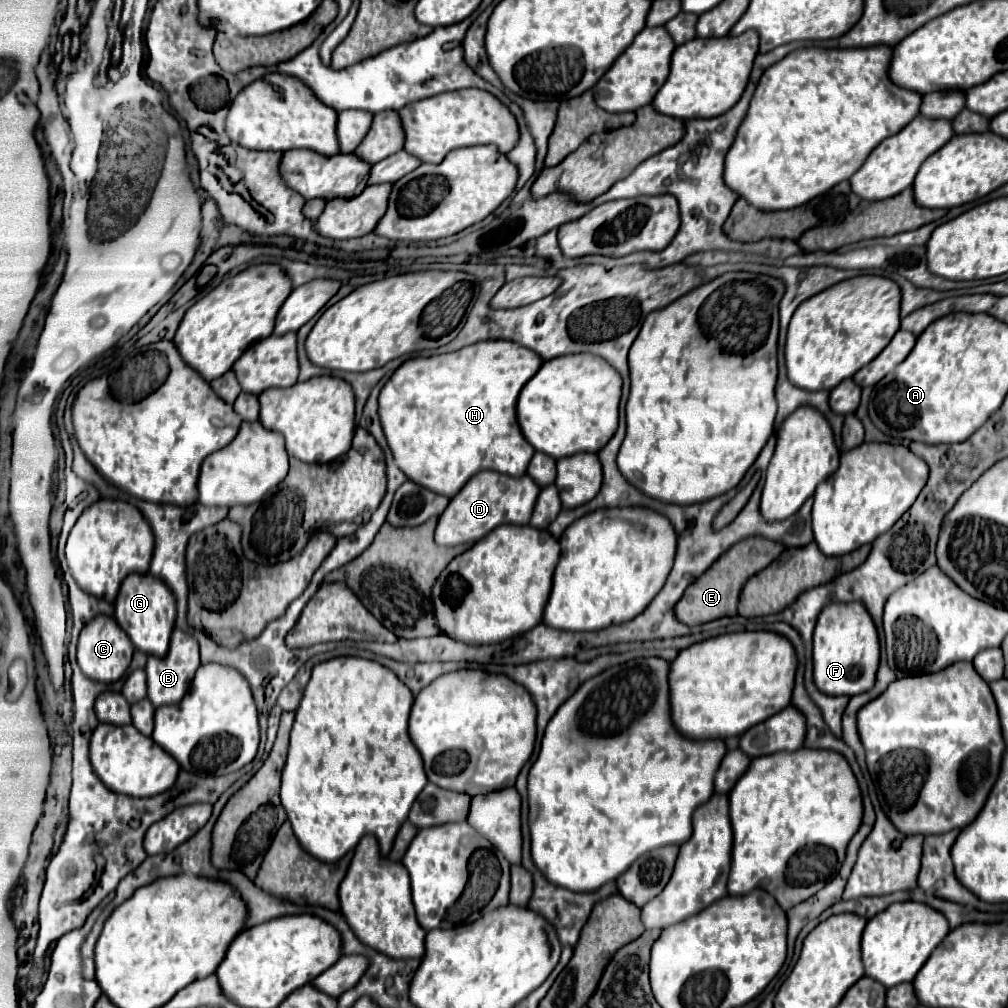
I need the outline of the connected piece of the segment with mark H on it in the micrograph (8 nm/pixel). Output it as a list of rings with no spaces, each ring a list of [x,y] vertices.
[[[485,340],[485,342],[477,342],[477,344],[471,344],[471,346],[465,346],[457,352],[449,352],[449,354],[439,354],[439,356],[429,356],[429,358],[409,358],[407,362],[403,362],[395,372],[393,376],[387,380],[387,384],[383,386],[381,394],[379,394],[379,416],[381,416],[381,426],[383,426],[383,432],[387,436],[387,442],[389,442],[389,448],[393,452],[393,458],[397,462],[397,466],[401,466],[401,470],[405,470],[407,478],[437,492],[437,494],[445,494],[447,498],[453,498],[463,486],[465,482],[481,472],[481,470],[497,470],[501,474],[509,474],[509,476],[521,476],[525,474],[527,466],[529,466],[529,460],[531,456],[535,454],[535,448],[525,440],[519,424],[517,424],[517,396],[521,392],[521,388],[537,374],[537,370],[541,368],[543,360],[529,348],[517,344],[517,342],[511,342],[511,340]]]

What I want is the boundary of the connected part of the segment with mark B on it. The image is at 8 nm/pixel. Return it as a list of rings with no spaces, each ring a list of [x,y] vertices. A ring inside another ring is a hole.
[[[173,630],[171,634],[171,644],[169,644],[169,652],[165,658],[157,658],[157,656],[149,656],[145,672],[147,672],[147,698],[153,702],[155,708],[165,706],[165,704],[177,704],[185,692],[191,686],[191,680],[199,668],[199,644],[193,636],[189,636],[183,630]]]

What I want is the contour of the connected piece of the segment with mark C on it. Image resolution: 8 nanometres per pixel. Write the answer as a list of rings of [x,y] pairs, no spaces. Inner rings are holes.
[[[99,614],[91,622],[87,622],[81,630],[79,644],[77,644],[77,662],[87,678],[93,678],[97,682],[115,682],[127,672],[133,652],[135,648],[129,642],[129,636],[125,634],[125,630],[117,626],[117,620],[111,616]]]

